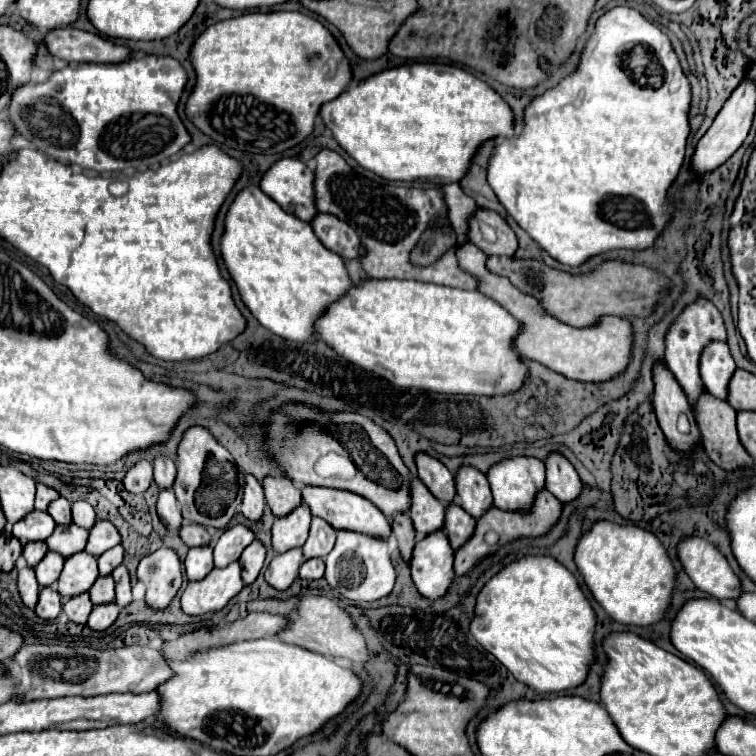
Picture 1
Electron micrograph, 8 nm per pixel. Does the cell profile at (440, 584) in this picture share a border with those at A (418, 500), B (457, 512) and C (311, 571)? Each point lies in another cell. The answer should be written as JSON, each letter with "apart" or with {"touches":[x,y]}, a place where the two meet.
{"A":{"touches":[429,533]},"B":{"touches":[447,538]},"C":"apart"}

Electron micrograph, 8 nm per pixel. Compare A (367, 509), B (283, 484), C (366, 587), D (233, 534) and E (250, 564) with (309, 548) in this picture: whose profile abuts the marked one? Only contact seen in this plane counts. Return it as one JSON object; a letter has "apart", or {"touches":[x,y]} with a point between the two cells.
{"A":{"touches":[326,521]},"B":"apart","C":{"touches":[333,545]},"D":"apart","E":"apart"}

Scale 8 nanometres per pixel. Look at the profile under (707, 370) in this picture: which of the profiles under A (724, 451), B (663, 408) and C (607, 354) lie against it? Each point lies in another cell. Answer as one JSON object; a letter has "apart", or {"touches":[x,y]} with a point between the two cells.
{"A":{"touches":[714,395]},"B":"apart","C":"apart"}

